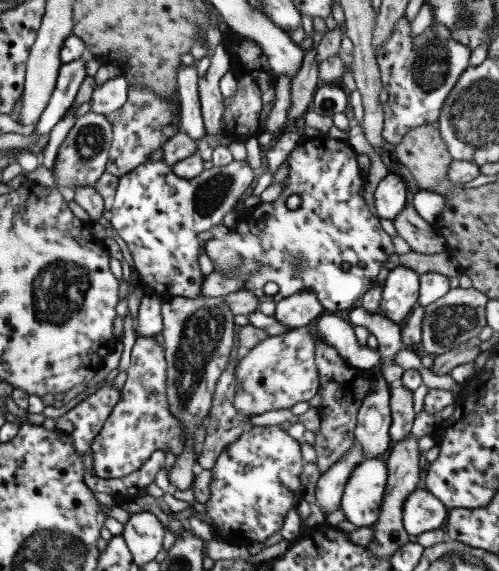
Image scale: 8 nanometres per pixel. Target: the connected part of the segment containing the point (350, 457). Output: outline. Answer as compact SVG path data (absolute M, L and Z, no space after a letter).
M355 441L338 463L331 466L326 473L322 473L317 483L316 497L325 516L337 510L350 474L354 467L364 460L366 459L363 456L363 446L361 442Z

